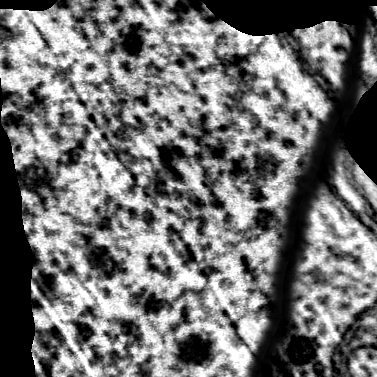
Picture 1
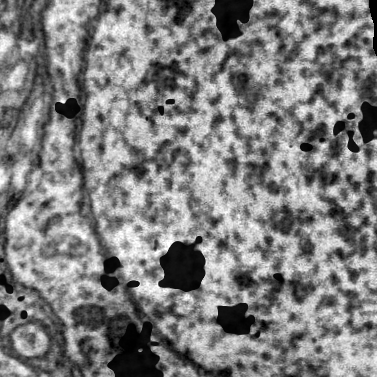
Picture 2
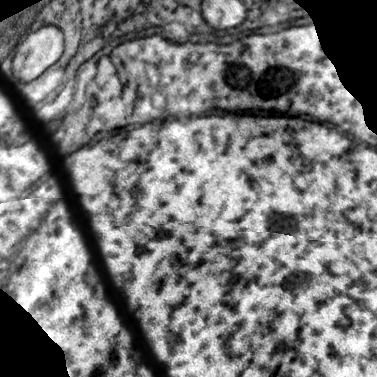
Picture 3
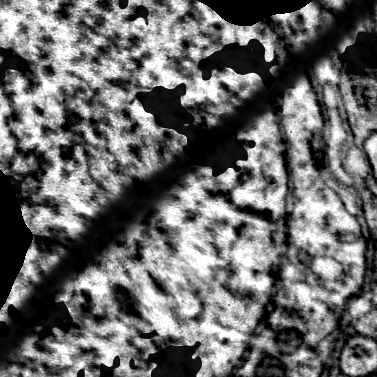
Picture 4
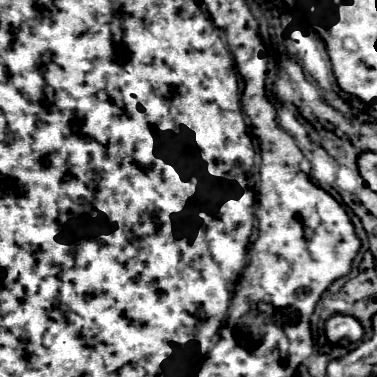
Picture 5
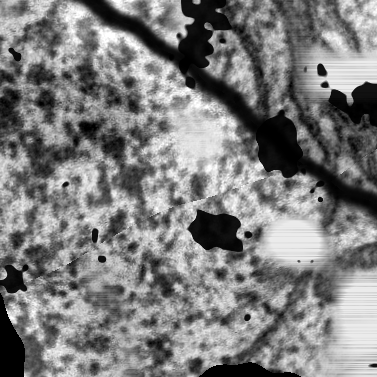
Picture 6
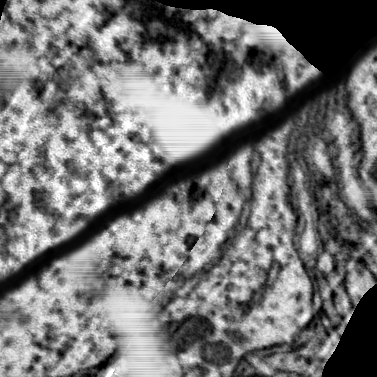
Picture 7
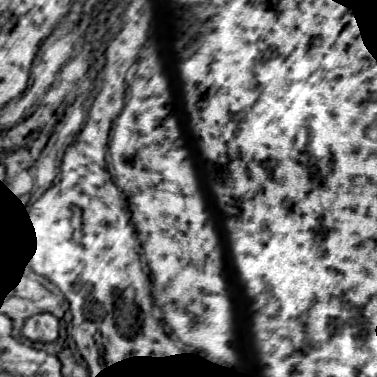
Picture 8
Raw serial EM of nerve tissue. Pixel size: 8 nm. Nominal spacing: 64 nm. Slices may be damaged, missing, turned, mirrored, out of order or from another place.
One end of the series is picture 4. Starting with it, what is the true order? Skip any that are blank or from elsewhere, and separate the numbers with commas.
4, 3, 1, 2, 6, 5, 8, 7

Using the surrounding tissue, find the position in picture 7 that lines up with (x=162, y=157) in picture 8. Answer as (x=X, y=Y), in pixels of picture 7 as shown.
(x=190, y=203)

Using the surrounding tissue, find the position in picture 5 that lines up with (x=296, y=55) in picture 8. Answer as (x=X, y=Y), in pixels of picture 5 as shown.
(x=18, y=65)

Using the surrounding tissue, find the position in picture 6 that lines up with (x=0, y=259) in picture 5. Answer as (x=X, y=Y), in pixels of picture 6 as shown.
(x=37, y=241)

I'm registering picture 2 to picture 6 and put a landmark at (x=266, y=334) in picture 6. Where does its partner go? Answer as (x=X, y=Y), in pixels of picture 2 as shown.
(x=186, y=357)

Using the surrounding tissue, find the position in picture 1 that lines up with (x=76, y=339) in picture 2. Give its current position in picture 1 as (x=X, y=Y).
(x=324, y=369)

